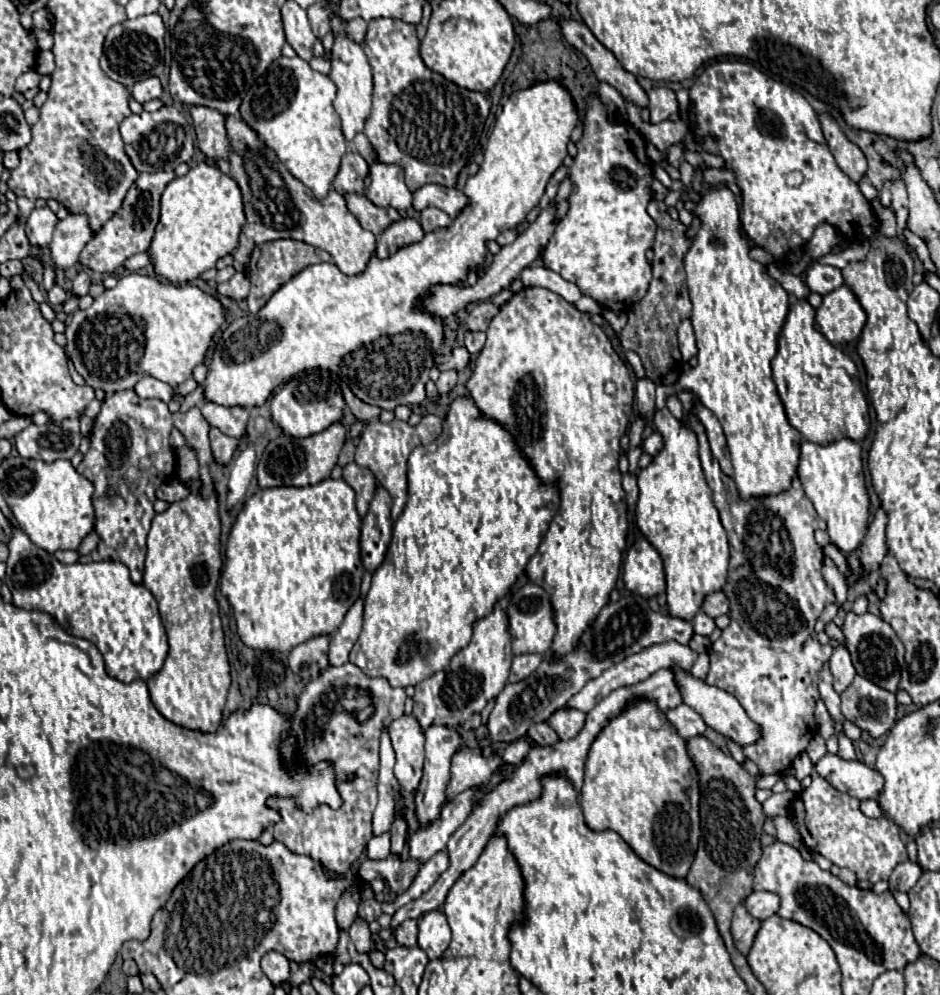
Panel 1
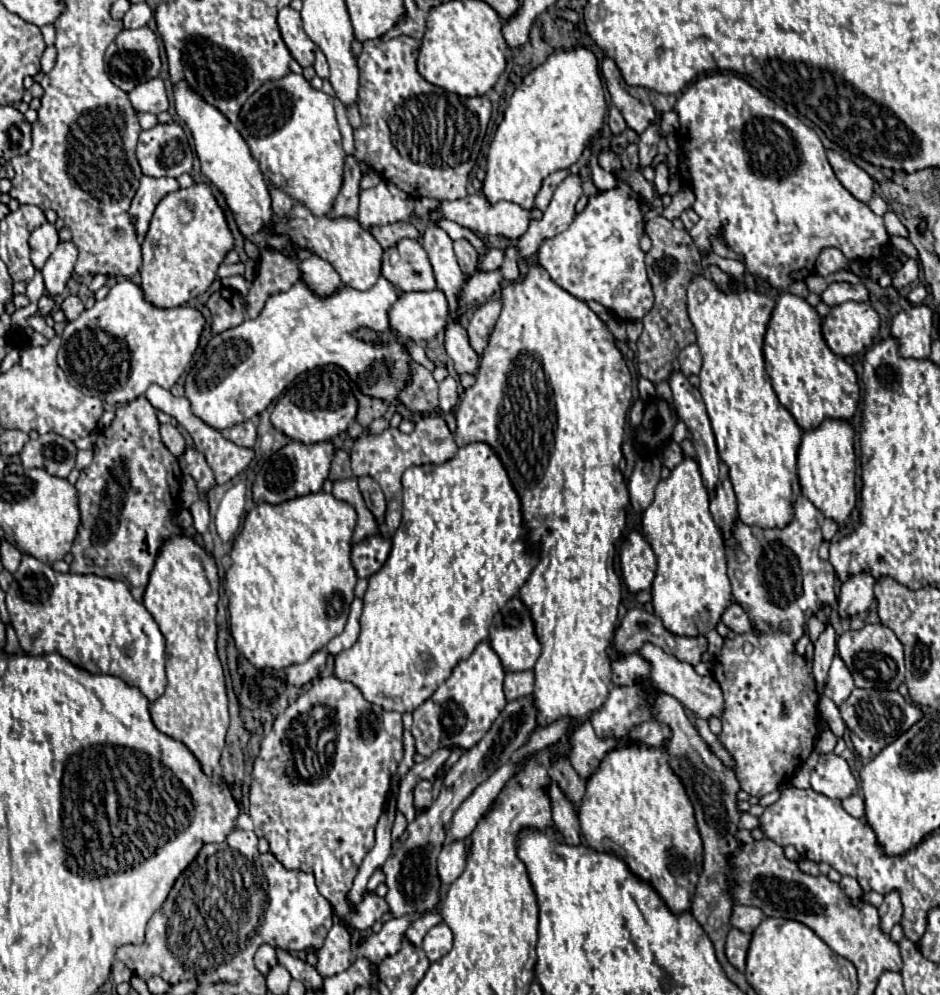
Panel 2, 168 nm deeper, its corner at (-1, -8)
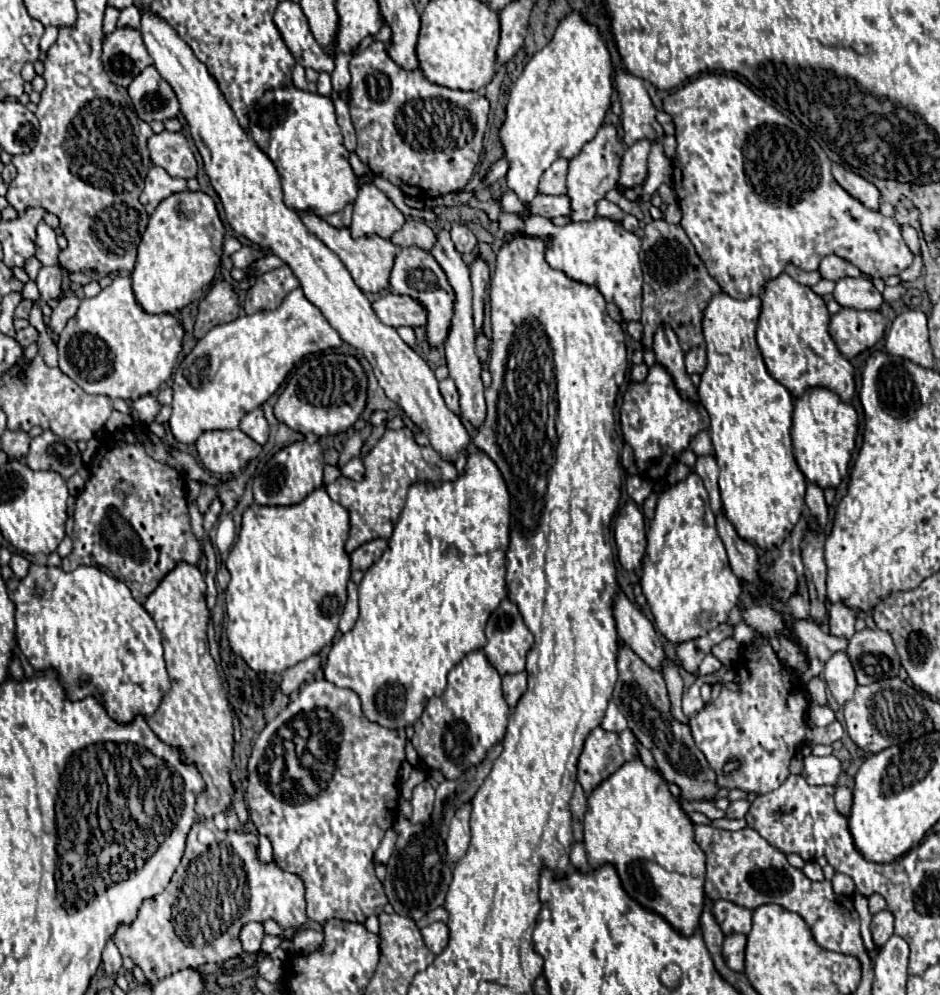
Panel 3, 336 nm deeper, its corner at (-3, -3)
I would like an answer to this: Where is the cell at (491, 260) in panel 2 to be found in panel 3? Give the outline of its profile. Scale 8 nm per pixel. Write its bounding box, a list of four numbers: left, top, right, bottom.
[471,258,489,332]

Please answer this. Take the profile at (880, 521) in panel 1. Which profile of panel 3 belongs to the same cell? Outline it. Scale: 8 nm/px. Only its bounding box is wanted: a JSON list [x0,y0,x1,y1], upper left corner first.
[829,602,857,638]

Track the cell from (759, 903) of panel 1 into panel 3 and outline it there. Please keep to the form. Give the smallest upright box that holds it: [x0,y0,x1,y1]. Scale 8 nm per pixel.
[713,900,751,934]

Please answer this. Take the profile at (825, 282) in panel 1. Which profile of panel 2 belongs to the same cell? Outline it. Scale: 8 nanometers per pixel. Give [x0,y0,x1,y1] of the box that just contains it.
[821,283,869,307]

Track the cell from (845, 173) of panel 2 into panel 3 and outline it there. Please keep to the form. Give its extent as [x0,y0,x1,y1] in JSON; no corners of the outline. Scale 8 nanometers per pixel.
[833,164,879,210]

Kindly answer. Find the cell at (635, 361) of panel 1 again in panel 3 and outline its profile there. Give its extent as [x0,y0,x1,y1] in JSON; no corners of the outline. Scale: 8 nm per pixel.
[699,292,807,550]

